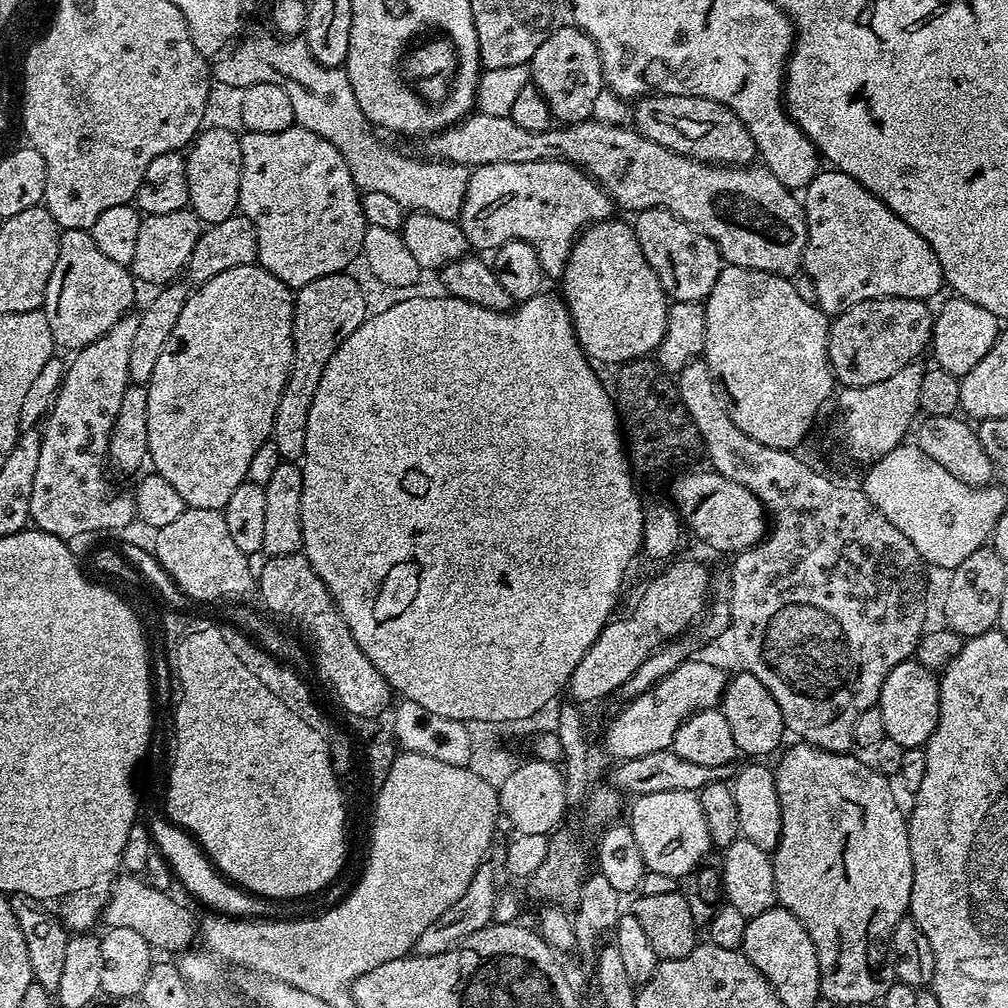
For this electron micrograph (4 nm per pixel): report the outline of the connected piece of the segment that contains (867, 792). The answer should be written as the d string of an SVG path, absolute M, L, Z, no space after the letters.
M803 742L793 743L793 748L785 747L779 753L780 761L774 764L776 773L776 789L778 802L782 806L782 834L776 847L771 853L772 869L774 870L774 886L779 907L785 908L810 934L814 942L814 950L818 954L818 970L820 971L820 995L832 1004L872 1004L883 1001L886 990L896 980L896 971L890 963L890 945L892 931L898 922L909 915L908 903L912 897L914 886L914 862L910 854L910 838L908 837L908 821L906 812L900 809L896 796L892 793L893 781L882 773L877 772L871 763L859 760L856 754L847 752L827 752L815 748L812 744Z

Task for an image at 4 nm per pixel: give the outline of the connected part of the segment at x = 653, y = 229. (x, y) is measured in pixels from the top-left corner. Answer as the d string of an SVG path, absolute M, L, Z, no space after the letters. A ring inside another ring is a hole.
M647 208L635 213L634 227L638 246L642 246L642 254L646 254L646 262L650 262L654 274L658 274L658 282L662 282L673 301L703 302L708 299L722 267L720 251L713 240L665 208Z

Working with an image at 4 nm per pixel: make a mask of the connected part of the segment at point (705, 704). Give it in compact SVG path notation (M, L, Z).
M689 658L666 678L640 696L631 697L628 704L608 724L604 732L604 748L617 761L642 758L642 754L654 754L654 750L671 748L672 739L684 720L696 712L716 708L721 703L726 687L726 675L716 664L708 660Z

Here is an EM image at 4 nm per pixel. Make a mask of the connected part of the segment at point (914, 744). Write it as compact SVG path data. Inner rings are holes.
M910 659L894 666L882 682L879 708L882 710L882 722L886 726L885 737L903 748L923 748L934 726L938 726L940 709L940 681L931 668L922 666L916 659Z

